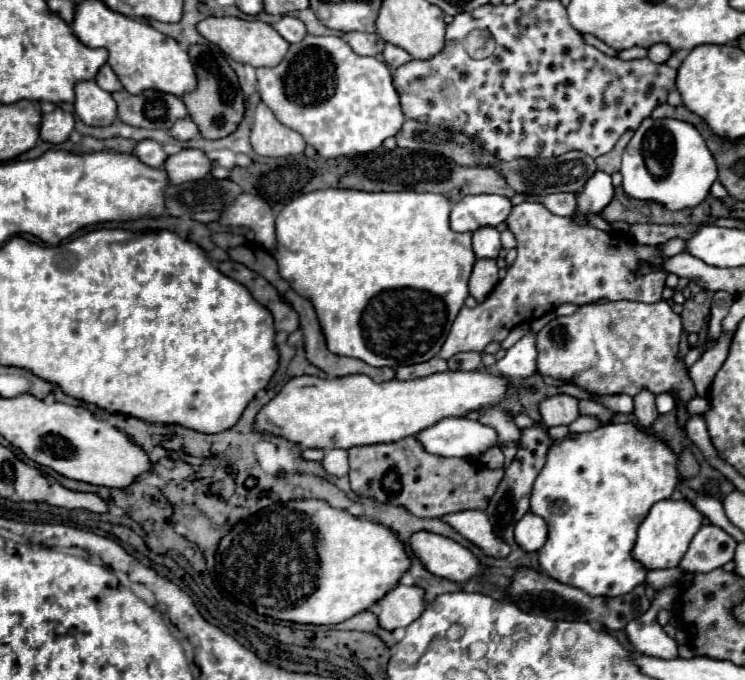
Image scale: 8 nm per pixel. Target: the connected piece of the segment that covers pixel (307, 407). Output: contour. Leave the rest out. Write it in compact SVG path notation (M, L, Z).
M444 371L434 373L414 381L386 381L374 383L366 375L346 375L336 379L322 379L312 375L302 375L290 379L280 393L276 393L254 417L252 429L256 433L270 433L276 437L284 437L290 443L296 443L304 449L350 449L356 445L372 445L372 443L392 443L400 441L408 435L416 435L422 429L438 423L446 417L462 417L468 411L480 411L484 407L496 405L506 393L508 381L498 373L484 371Z

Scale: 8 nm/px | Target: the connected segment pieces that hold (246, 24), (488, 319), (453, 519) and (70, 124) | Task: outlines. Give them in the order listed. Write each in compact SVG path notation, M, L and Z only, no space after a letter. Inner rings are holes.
M206 17L198 23L198 33L218 45L230 59L238 63L248 63L252 67L274 67L282 61L288 51L288 41L280 37L280 33L264 21L244 21L238 17Z
M524 201L516 205L510 211L510 217L506 217L506 225L516 237L518 257L506 277L494 287L490 297L476 305L478 309L462 307L440 351L442 359L450 359L462 351L482 351L492 341L500 343L514 327L530 323L564 303L584 305L598 299L628 299L642 303L662 301L666 273L634 273L640 259L656 265L662 261L656 257L656 247L638 245L626 233L618 235L604 233L594 227L578 227L570 217L554 215L538 201Z
M472 509L472 511L462 511L462 513L450 513L450 515L442 517L442 521L446 521L464 539L468 539L470 543L480 547L484 555L496 557L496 559L508 557L510 547L492 533L490 521L484 511Z
M58 107L52 113L44 115L42 125L40 125L40 137L48 143L58 145L58 143L68 141L72 129L74 129L74 115Z

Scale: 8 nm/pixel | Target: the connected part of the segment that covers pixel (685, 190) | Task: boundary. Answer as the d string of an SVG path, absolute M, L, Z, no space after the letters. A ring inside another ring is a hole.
M644 119L624 149L622 189L640 201L658 201L658 205L678 211L700 205L712 183L718 179L716 161L694 125L678 119Z

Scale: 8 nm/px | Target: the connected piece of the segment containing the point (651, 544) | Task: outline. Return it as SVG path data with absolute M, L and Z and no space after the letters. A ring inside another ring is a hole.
M686 499L658 501L650 509L650 513L642 521L642 525L638 527L638 537L636 537L636 543L632 549L632 557L636 561L640 561L646 569L676 567L682 561L682 557L686 555L690 541L700 527L702 527L702 513L698 513L694 509L694 505L690 505Z

